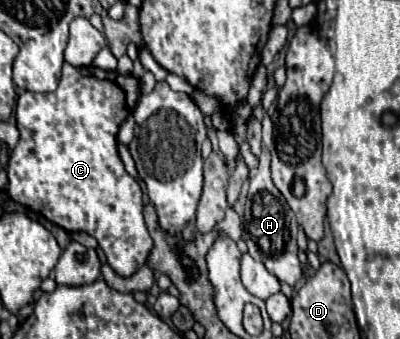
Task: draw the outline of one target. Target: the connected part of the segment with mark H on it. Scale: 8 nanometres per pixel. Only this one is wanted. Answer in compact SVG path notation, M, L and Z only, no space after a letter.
M266 114L261 124L262 151L259 156L259 170L249 180L249 194L243 216L243 240L249 246L249 254L255 260L259 260L273 276L277 276L279 282L287 282L289 286L295 286L295 282L303 276L301 262L297 258L297 220L271 178L271 149L275 147L273 122Z

